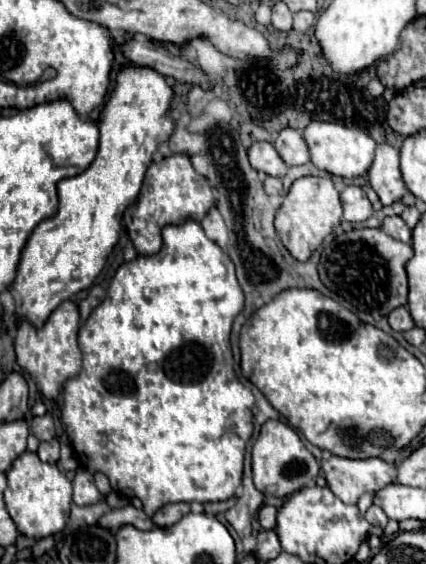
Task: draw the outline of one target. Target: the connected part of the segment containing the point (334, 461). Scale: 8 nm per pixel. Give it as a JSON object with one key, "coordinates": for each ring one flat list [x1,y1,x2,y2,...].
{"coordinates":[[332,455,328,461,322,461,322,471,330,491,352,505,356,505,366,491,380,491,390,485,396,475,396,467,378,457,352,461]]}

